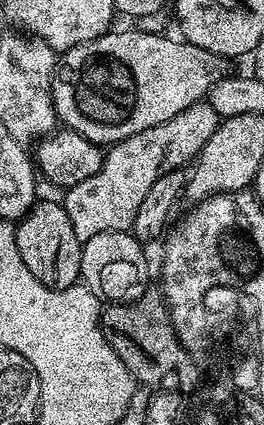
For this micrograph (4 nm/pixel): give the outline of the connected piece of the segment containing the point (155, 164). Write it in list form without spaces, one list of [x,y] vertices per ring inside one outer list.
[[[203,99],[192,103],[192,107],[184,107],[180,115],[172,115],[172,119],[164,123],[148,127],[148,131],[140,131],[109,146],[105,150],[100,171],[84,179],[84,183],[76,183],[65,190],[64,204],[68,219],[72,219],[72,227],[76,227],[76,239],[87,241],[92,239],[92,235],[129,231],[140,202],[144,195],[148,195],[152,183],[156,183],[160,175],[189,166],[204,143],[212,139],[212,131],[216,131],[219,120],[218,113],[212,111],[210,104]]]

